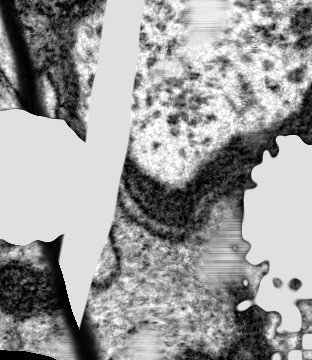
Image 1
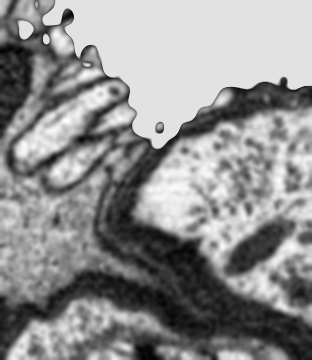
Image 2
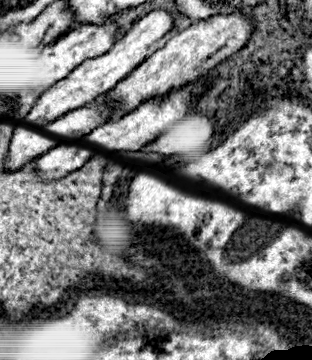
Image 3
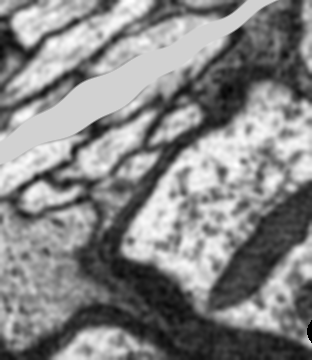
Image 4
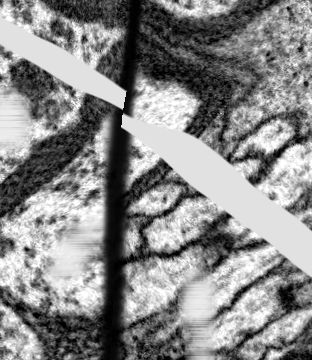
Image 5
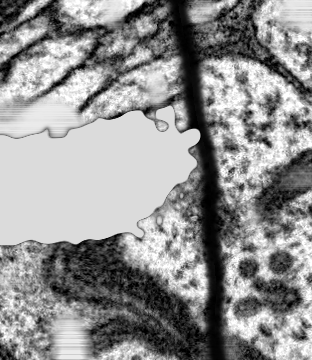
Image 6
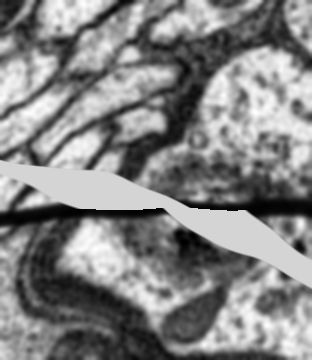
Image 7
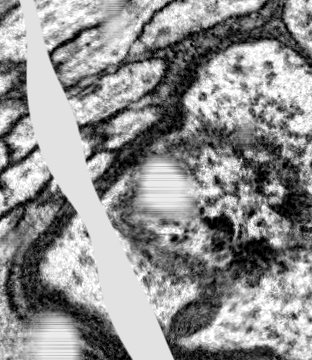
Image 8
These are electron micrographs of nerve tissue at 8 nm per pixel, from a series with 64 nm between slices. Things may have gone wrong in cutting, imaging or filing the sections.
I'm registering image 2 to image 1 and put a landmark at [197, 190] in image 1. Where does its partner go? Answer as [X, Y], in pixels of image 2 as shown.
[157, 227]

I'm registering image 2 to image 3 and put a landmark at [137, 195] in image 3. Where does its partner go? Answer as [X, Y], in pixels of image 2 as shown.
[127, 209]

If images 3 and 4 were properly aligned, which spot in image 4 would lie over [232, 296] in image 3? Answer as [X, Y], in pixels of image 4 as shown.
[230, 331]

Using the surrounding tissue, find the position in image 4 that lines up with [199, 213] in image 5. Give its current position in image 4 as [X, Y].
[79, 170]

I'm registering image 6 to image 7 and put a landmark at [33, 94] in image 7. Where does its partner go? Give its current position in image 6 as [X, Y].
[48, 88]

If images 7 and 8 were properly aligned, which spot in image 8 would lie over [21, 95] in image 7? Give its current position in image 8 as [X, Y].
[5, 88]

